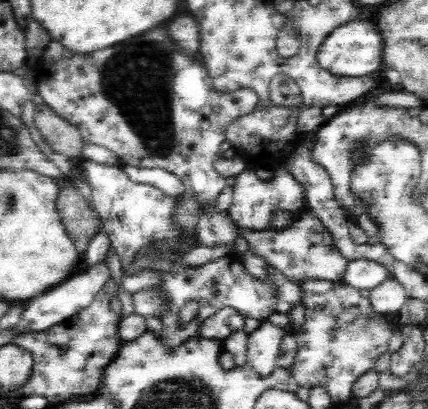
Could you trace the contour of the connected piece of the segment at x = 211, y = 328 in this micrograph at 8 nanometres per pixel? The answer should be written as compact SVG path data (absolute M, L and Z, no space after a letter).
M224 306L219 311L216 311L214 315L210 315L198 327L198 332L203 338L223 340L230 337L233 332L236 333L238 329L243 329L244 319L245 317L240 315L233 307Z

